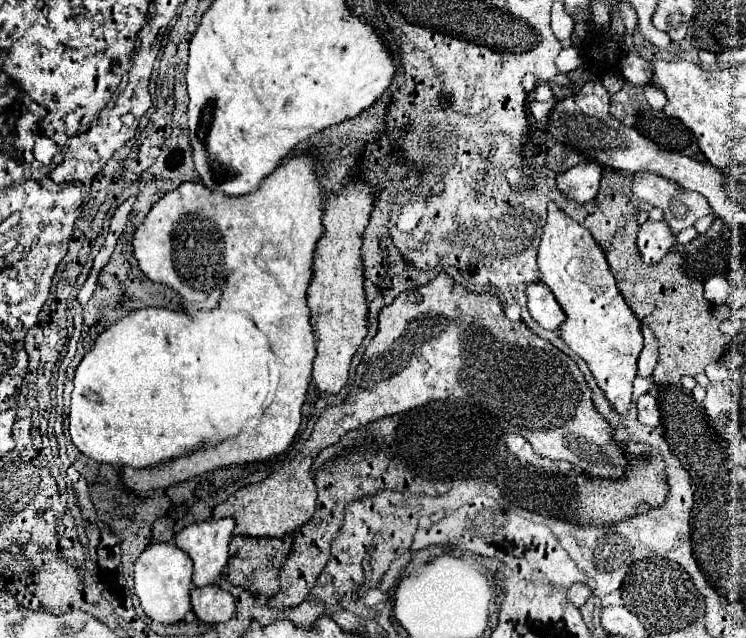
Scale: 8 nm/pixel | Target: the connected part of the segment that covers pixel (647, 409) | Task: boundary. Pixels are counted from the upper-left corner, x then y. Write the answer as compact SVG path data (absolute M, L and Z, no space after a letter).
M643 394L637 400L637 414L639 414L639 422L641 424L649 424L649 426L657 426L661 416L659 416L659 408L657 408L657 400L651 394Z

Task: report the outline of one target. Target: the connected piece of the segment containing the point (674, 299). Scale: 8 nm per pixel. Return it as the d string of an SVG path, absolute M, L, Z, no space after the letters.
M631 218L609 248L609 268L629 308L639 320L649 324L659 340L659 368L655 368L653 378L663 380L663 384L679 384L681 376L695 376L705 366L717 362L727 340L723 340L719 320L715 320L711 308L705 308L711 306L703 296L705 280L689 280L685 276L685 256L669 252L659 264L645 266L639 258L635 238L637 220Z

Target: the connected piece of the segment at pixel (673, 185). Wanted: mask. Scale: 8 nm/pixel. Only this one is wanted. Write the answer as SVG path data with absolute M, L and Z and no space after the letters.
M651 172L633 174L631 192L637 200L661 208L663 220L675 236L709 214L709 204L701 194L685 190L677 182Z

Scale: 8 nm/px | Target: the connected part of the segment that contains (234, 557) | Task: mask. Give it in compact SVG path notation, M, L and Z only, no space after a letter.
M233 536L229 544L229 562L223 568L223 576L233 586L245 586L251 594L261 594L265 598L271 598L277 594L277 582L279 582L279 568L281 562L291 552L293 536L285 538L249 538L249 536Z

